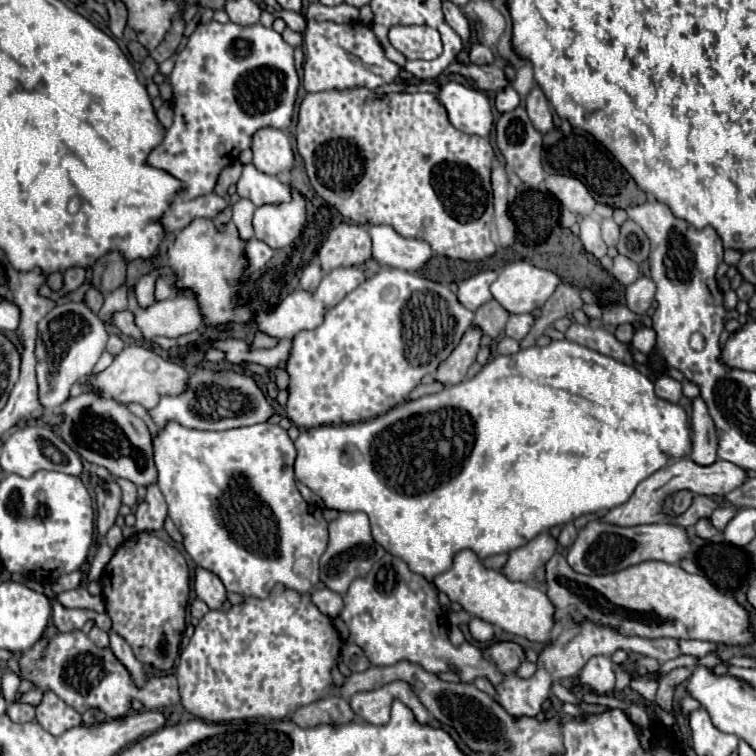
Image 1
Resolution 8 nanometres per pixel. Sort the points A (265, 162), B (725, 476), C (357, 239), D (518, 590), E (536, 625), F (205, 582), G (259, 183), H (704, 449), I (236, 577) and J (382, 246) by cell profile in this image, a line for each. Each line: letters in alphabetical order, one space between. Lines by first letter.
A
B
C
D E
F
G
H
I
J

